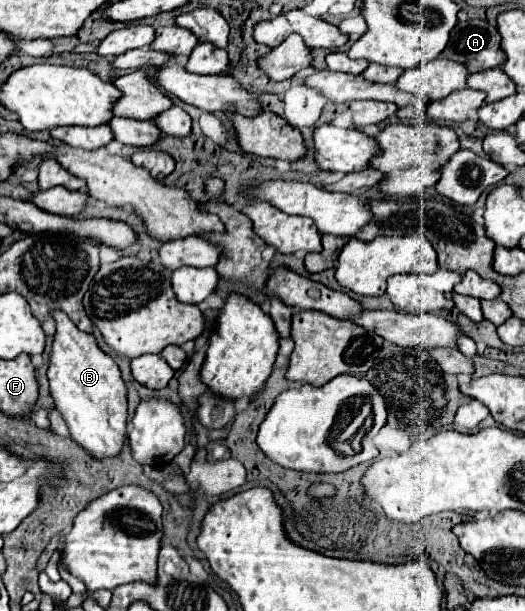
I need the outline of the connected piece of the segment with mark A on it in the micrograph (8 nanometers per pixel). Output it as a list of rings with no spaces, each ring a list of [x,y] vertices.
[[[486,20],[458,22],[442,56],[466,64],[468,72],[498,68],[506,60],[500,48],[498,28]]]

